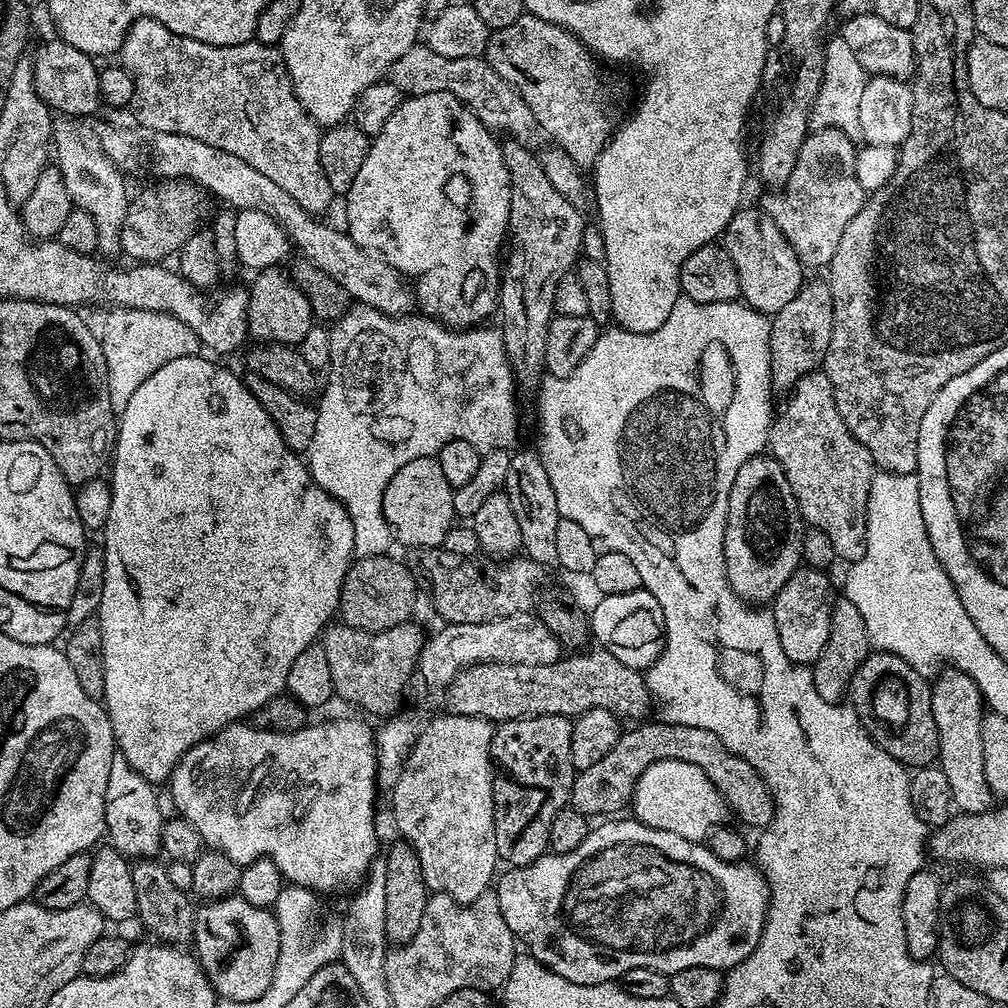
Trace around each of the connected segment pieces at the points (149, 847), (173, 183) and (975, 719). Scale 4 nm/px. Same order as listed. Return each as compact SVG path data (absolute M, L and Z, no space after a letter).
M117 754L110 762L110 778L106 778L106 840L129 858L152 858L161 851L162 826L166 813L160 809L157 789L126 758Z
M179 178L161 179L153 188L144 188L131 197L126 210L126 222L122 222L121 253L132 262L164 262L167 256L175 257L180 247L195 232L201 231L200 224L209 219L209 193L193 184L191 180Z
M951 666L945 668L945 672L932 684L934 722L940 735L938 767L950 782L954 802L961 813L987 812L993 807L994 797L990 790L990 782L986 782L986 770L982 770L982 722L986 715L984 696L980 693L974 678L970 678L967 672L960 672Z

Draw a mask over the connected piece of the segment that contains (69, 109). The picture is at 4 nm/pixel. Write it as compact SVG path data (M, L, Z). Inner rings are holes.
M53 38L41 46L32 56L34 86L53 113L64 118L92 116L102 108L100 99L100 73L98 64L82 50L70 46L66 41Z

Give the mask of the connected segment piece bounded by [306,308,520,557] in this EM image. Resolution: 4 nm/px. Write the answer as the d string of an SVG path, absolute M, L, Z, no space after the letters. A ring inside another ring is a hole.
M376 308L368 311L368 316L352 316L352 324L344 324L344 332L331 332L330 338L330 367L327 369L328 385L324 388L324 397L318 403L316 413L316 425L314 426L314 442L310 442L306 453L306 463L309 472L312 473L312 482L317 484L326 494L338 501L344 507L350 522L354 526L355 555L383 556L394 544L394 533L386 522L382 510L382 500L386 494L386 486L390 486L390 478L406 466L406 462L414 462L414 458L423 456L436 456L446 446L446 442L465 440L475 448L491 450L494 448L511 449L516 440L516 431L520 428L520 416L516 413L516 395L518 389L516 379L512 377L512 367L508 365L508 355L504 349L504 339L499 327L477 326L467 330L453 330L444 327L439 321L431 319L423 314L412 314L407 318L386 316Z

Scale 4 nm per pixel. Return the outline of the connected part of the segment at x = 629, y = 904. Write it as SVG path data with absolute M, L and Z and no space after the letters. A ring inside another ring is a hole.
M612 818L609 824L600 824L591 829L586 838L586 842L581 842L575 850L570 850L566 854L545 854L539 856L532 864L528 864L524 868L512 868L508 870L508 873L504 877L501 875L494 884L494 895L498 898L500 903L500 909L502 910L502 918L506 918L506 926L510 926L512 935L516 937L517 941L521 945L526 947L527 955L534 957L538 962L545 964L550 971L554 974L558 974L562 978L566 978L570 982L575 984L607 984L609 982L619 981L625 974L626 970L638 970L638 966L646 966L650 970L658 970L665 974L671 974L678 970L690 970L690 966L702 966L703 968L714 968L717 970L727 970L738 966L738 962L742 962L752 951L754 946L758 946L758 942L762 938L762 930L764 929L764 923L766 922L766 914L768 913L768 883L764 880L764 876L761 874L760 869L756 867L752 862L733 862L730 860L723 860L715 856L703 843L687 840L686 838L678 838L678 834L670 834L666 830L654 830L648 828L644 824L640 823L635 818L627 818L628 820L616 820L620 818Z

